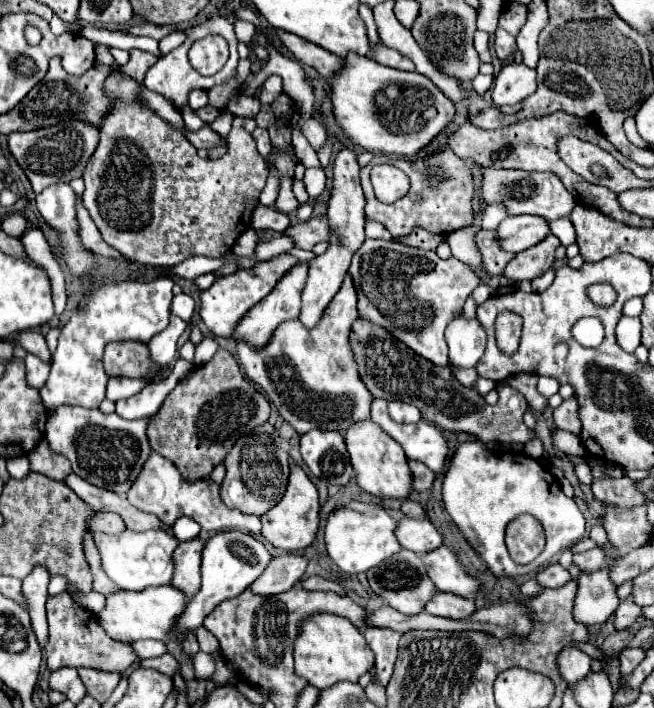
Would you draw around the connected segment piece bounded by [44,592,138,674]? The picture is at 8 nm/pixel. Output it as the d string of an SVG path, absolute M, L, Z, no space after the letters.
M66 592L50 596L46 602L46 612L48 612L50 638L44 650L48 656L46 662L50 670L72 666L72 668L94 668L94 670L122 674L128 666L136 662L138 656L132 650L132 646L112 640L100 626L98 618L94 618L94 614L84 610L82 606L76 606L72 596L68 596Z

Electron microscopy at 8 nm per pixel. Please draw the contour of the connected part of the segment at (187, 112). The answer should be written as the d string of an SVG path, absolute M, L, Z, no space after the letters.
M186 104L186 106L182 106L180 108L180 112L182 112L182 116L184 116L184 122L186 122L186 126L188 126L188 130L198 130L198 128L202 128L204 126L204 122L198 118L198 114Z

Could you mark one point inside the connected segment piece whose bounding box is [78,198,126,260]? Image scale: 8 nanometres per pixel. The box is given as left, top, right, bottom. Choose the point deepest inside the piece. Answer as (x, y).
(90, 236)

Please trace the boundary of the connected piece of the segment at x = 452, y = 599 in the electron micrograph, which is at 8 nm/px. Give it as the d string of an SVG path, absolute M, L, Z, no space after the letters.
M438 592L432 602L428 602L426 612L432 616L442 616L442 618L452 618L452 620L464 620L472 616L474 612L474 600L460 598L456 594L446 594Z

